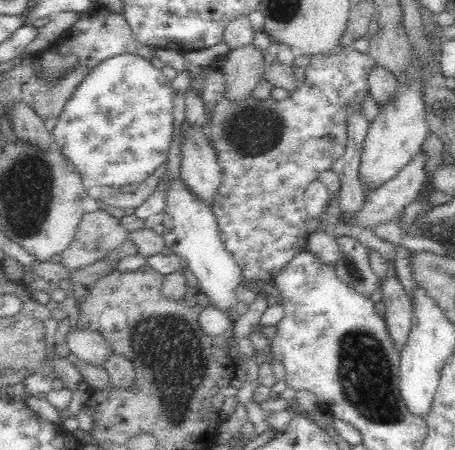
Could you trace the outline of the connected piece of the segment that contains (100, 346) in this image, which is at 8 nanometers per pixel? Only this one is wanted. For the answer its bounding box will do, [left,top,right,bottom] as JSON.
[65,328,113,368]

